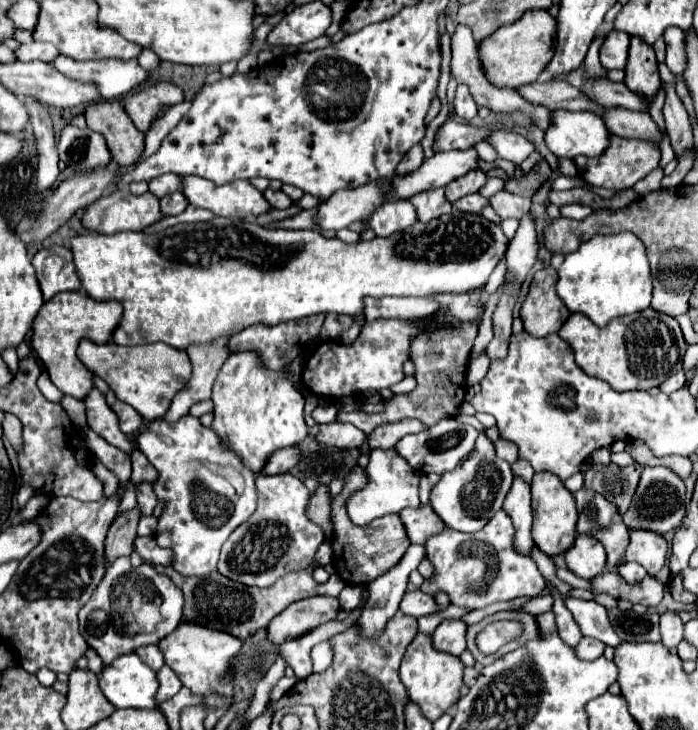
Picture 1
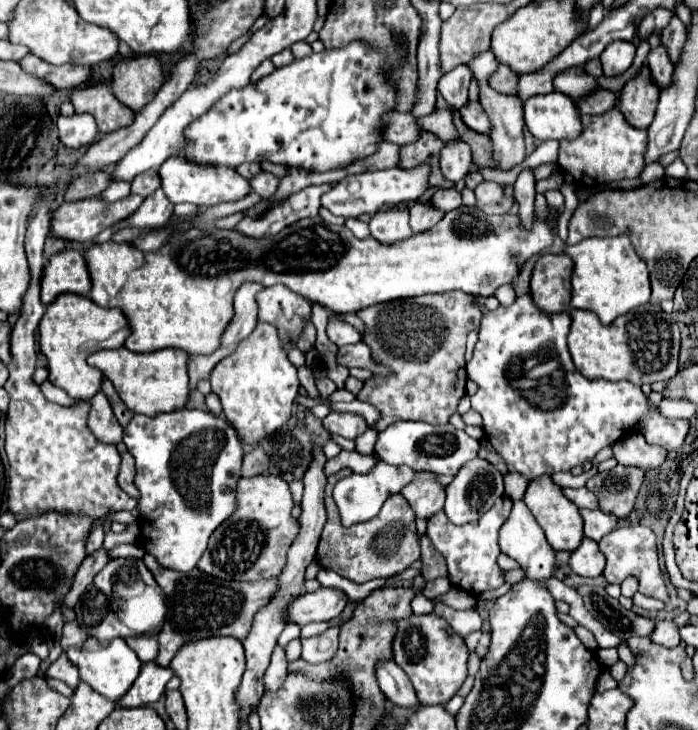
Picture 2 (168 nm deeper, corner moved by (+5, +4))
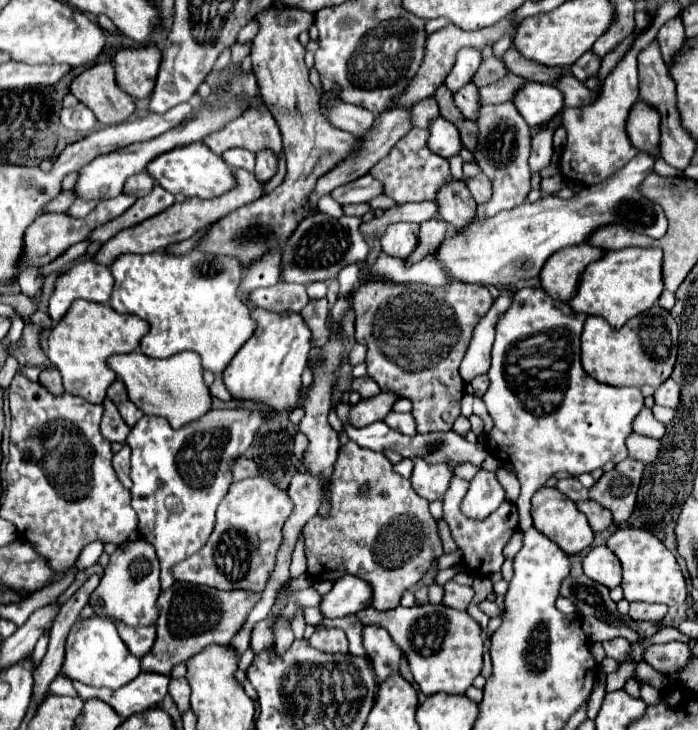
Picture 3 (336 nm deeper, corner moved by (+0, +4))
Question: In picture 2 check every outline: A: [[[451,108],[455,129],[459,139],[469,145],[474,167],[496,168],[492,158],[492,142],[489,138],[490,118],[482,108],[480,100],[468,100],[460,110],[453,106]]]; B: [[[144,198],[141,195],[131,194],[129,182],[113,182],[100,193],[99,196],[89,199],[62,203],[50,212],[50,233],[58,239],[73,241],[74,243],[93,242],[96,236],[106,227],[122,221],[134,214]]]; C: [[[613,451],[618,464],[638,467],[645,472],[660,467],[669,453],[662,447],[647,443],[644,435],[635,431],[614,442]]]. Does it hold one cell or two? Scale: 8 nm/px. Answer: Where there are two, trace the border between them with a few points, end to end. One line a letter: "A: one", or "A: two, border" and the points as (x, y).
A: two, border (459, 110), (460, 117), (464, 123), (471, 129), (488, 136)
B: two, border (131, 194), (110, 202), (98, 197)
C: one

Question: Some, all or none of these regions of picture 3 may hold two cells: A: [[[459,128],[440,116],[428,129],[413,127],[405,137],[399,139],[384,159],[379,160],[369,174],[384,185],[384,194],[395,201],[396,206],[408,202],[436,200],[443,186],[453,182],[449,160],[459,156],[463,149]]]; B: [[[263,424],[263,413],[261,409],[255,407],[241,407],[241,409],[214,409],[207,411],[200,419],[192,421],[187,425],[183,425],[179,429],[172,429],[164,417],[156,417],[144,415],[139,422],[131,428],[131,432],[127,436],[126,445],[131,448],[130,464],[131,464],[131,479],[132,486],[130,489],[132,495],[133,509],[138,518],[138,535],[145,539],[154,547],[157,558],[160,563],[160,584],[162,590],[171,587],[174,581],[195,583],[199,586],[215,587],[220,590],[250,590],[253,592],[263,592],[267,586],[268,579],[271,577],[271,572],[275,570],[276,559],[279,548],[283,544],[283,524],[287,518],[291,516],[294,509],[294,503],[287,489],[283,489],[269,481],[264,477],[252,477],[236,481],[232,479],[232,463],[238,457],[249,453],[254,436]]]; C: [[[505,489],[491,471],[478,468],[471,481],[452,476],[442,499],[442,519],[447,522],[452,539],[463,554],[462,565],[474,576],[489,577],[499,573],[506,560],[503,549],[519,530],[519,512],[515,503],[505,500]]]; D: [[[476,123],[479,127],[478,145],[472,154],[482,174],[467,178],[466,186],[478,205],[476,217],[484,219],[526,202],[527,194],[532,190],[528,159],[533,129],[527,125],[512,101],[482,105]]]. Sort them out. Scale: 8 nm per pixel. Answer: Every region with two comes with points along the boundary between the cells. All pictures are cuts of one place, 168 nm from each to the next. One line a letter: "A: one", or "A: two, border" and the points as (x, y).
A: two, border (428, 129), (427, 145), (437, 154), (448, 160)
B: two, border (234, 482), (216, 509), (214, 526), (206, 542), (171, 569), (175, 580)
C: two, border (468, 482), (467, 489), (459, 504), (459, 509), (470, 518), (485, 518), (505, 500)
D: two, border (482, 174), (491, 183), (491, 195), (486, 202), (478, 205)

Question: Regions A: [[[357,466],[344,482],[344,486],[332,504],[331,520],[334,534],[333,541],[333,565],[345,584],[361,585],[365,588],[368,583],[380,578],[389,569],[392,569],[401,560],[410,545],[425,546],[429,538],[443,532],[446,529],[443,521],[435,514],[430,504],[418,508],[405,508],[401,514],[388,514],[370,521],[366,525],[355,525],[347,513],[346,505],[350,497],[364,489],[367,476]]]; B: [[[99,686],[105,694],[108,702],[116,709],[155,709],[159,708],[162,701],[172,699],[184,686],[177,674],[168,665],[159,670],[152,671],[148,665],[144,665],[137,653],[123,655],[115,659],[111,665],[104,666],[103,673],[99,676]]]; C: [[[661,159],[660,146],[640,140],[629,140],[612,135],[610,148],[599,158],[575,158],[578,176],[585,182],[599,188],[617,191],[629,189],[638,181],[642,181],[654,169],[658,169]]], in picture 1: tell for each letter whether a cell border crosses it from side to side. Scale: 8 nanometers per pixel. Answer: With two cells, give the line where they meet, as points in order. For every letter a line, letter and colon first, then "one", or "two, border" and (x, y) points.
A: two, border (400, 514), (399, 517), (403, 530), (410, 544)
B: two, border (156, 672), (156, 679), (159, 683), (156, 696), (158, 704)
C: one

